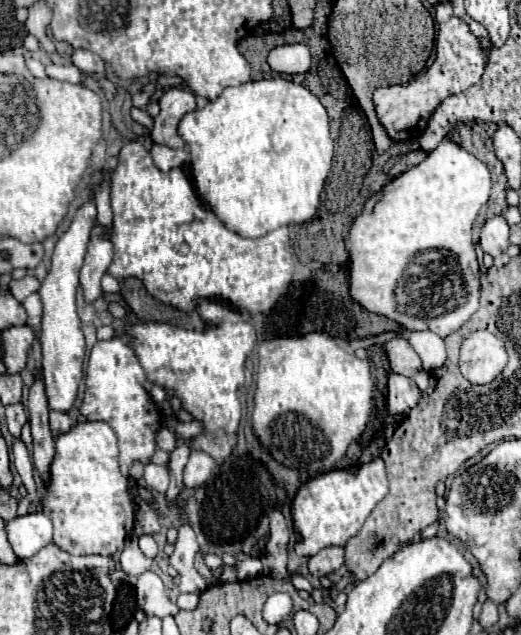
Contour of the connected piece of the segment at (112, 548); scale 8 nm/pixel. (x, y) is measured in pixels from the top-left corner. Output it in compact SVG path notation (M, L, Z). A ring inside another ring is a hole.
M80 422L56 438L56 454L42 498L42 512L54 524L54 544L70 554L116 554L134 524L134 496L120 472L118 446L104 422Z

